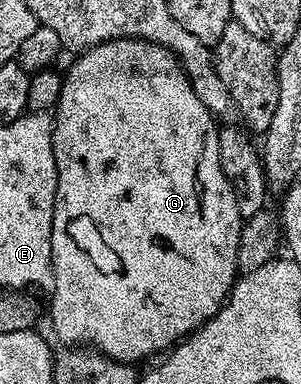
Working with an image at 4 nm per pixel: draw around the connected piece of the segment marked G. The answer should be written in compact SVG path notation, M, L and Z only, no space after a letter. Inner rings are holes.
M114 39L106 43L96 44L88 51L81 52L78 59L70 68L65 68L62 76L62 88L58 103L54 106L52 118L54 120L54 136L52 137L52 149L56 157L56 197L54 198L54 216L52 217L52 265L54 266L54 282L52 292L54 296L50 299L50 319L54 322L54 331L62 345L89 345L93 350L101 351L109 359L127 365L137 364L137 359L146 359L157 351L166 353L171 350L179 341L187 338L191 333L198 330L212 318L223 303L226 302L231 287L236 282L238 270L238 246L240 245L240 233L244 222L240 209L236 209L236 193L232 193L232 185L228 177L224 177L224 169L220 169L220 145L218 144L218 127L215 116L210 114L203 101L200 101L190 80L183 71L182 64L174 54L171 54L165 47L155 43L147 42L144 39Z

